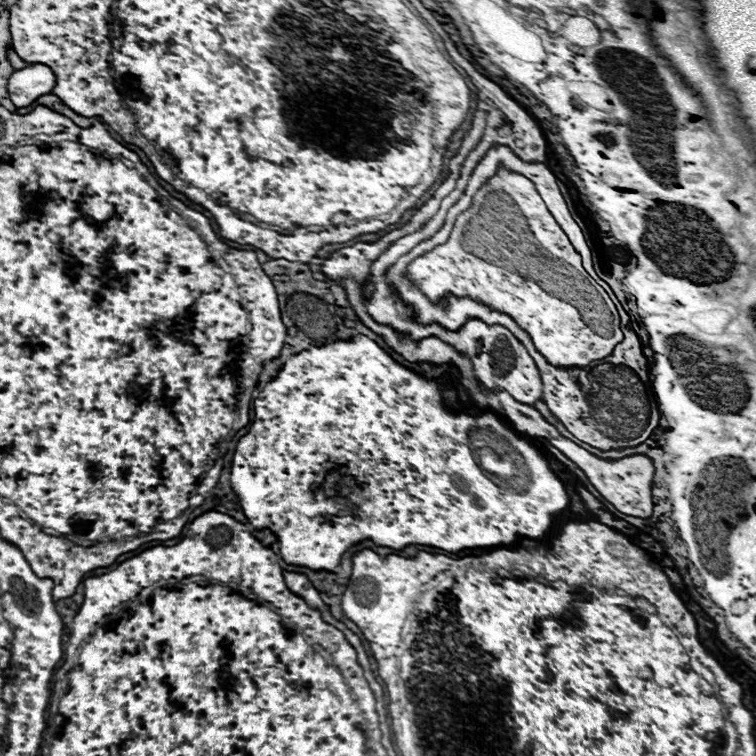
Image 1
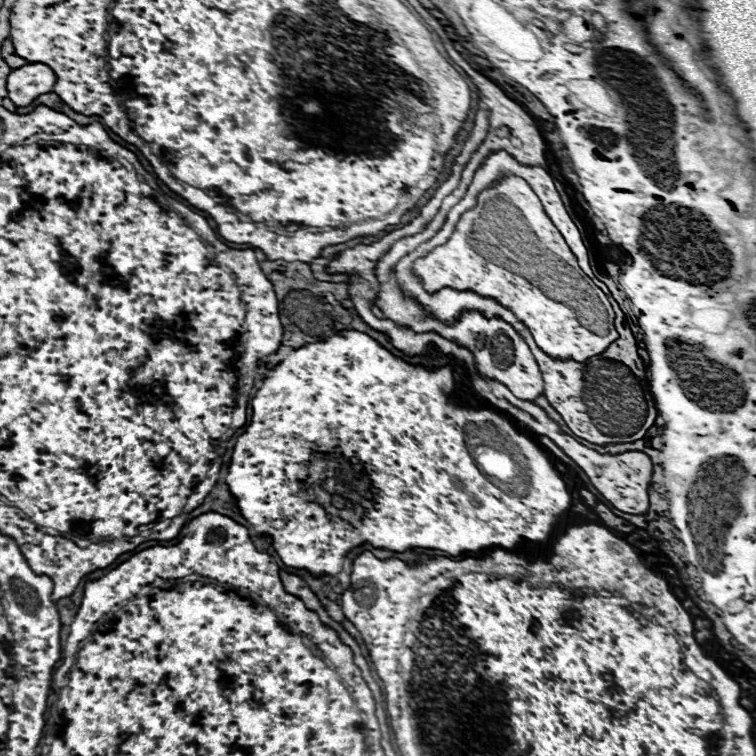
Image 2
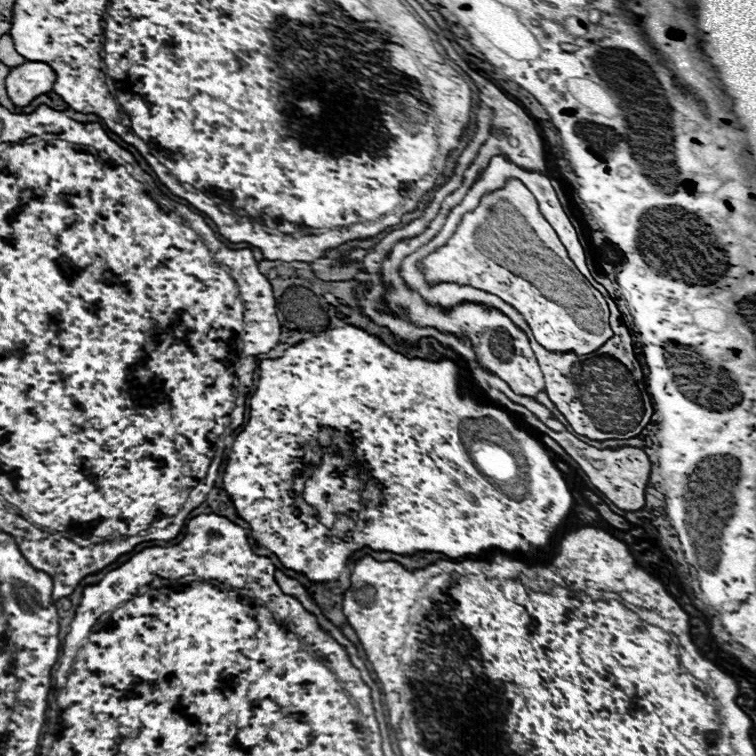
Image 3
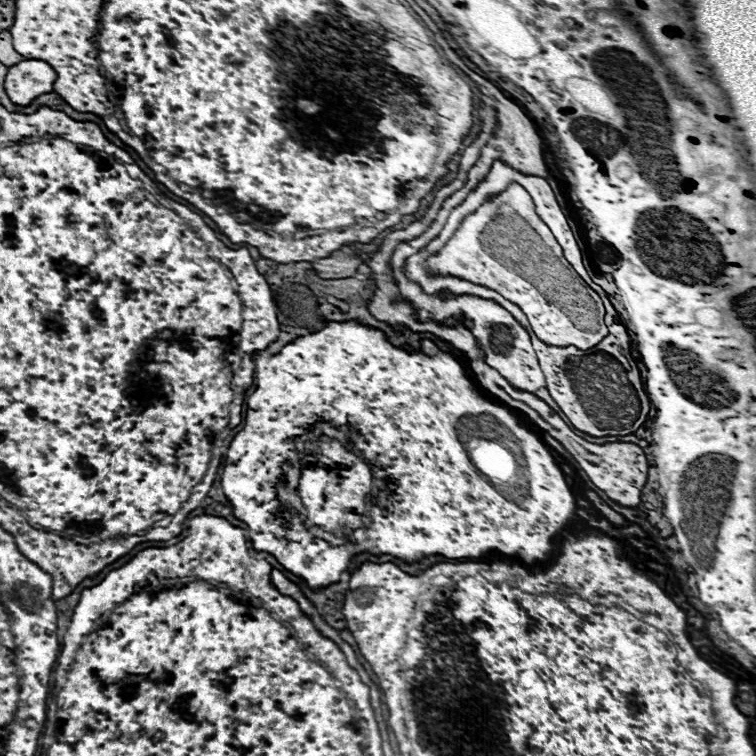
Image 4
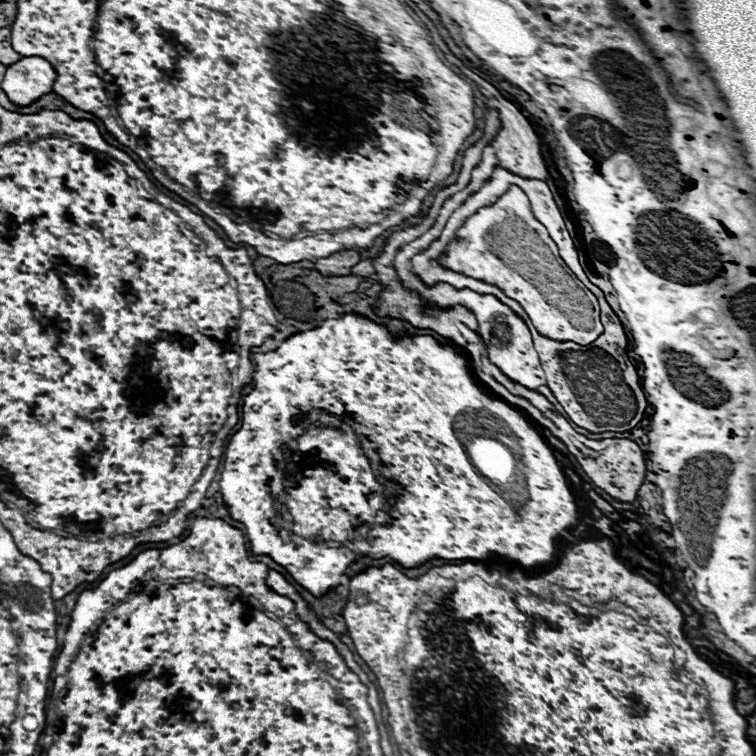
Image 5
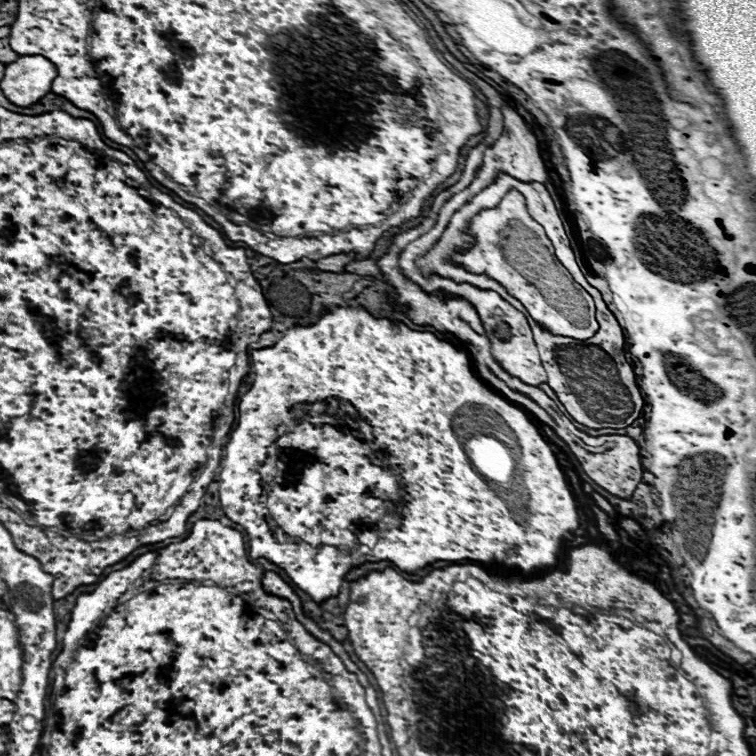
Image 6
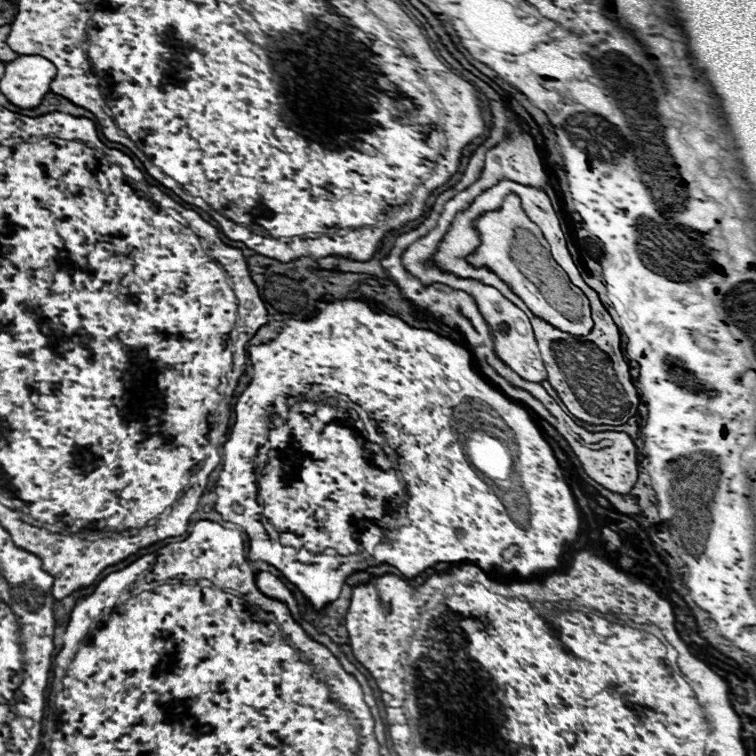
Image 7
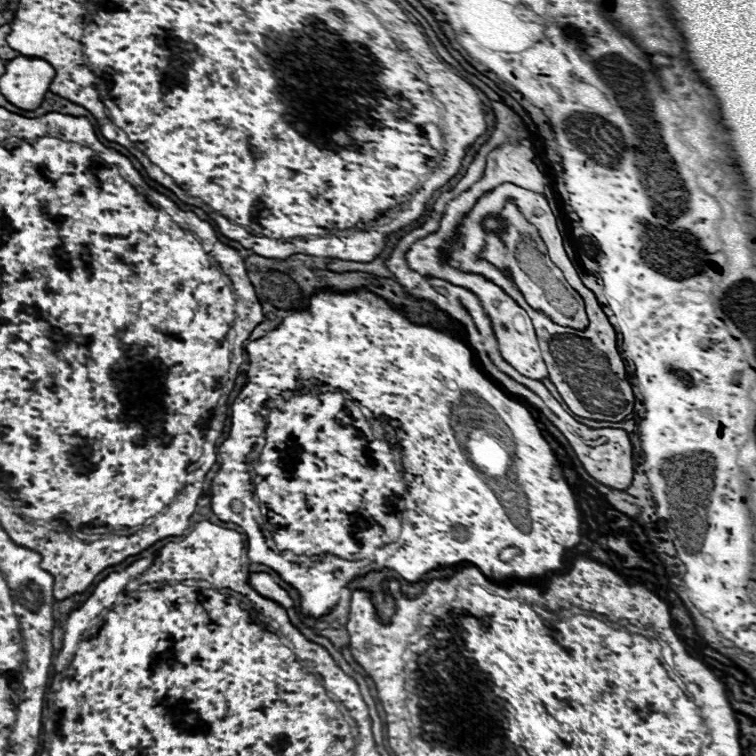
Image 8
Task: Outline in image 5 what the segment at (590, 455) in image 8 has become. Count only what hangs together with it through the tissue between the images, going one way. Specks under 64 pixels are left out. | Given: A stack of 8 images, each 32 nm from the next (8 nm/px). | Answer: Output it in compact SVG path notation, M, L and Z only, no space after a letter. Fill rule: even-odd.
M556 424L550 428L554 432L556 438L560 438L568 450L576 456L576 460L580 462L580 466L584 468L584 472L588 474L588 478L592 478L592 482L602 488L604 492L608 492L612 498L620 500L620 502L634 502L636 498L636 492L640 488L640 484L644 482L644 476L646 476L646 464L644 464L644 454L640 450L640 446L628 438L602 438L602 440L590 440L582 434L566 434L564 430L560 430ZM572 438L580 440L584 446L588 448L594 448L594 450L604 450L604 454L598 454L596 458L588 458L584 456L574 444L572 444Z

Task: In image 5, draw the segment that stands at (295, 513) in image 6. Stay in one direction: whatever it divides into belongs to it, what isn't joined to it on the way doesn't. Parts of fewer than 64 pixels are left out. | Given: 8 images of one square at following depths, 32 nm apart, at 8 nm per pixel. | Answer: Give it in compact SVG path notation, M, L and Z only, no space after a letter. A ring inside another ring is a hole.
M342 312L338 318L322 320L320 326L312 330L290 334L276 350L252 354L252 364L254 390L242 398L240 430L234 432L222 460L220 492L230 516L244 526L248 524L246 530L252 552L268 554L276 564L284 566L294 582L312 596L320 598L336 588L340 584L340 576L352 564L354 554L368 554L372 558L390 556L396 564L406 569L422 566L433 558L470 559L476 562L488 562L496 558L530 570L556 562L562 534L576 528L576 502L548 444L540 438L536 428L520 410L512 408L508 402L494 396L476 378L472 378L466 356L450 344L442 344L428 334L410 334L406 330L400 336L394 336L390 334L386 322L376 324L360 314ZM314 408L322 408L336 418L342 418L342 412L352 414L354 422L370 430L364 432L362 438L368 442L358 440L354 428L342 432L314 426L324 424L320 418L304 420L304 412ZM466 410L490 410L512 430L516 430L518 439L506 439L503 435L499 435L499 439L494 438L502 442L516 460L512 482L496 486L488 480L488 484L484 480L486 476L480 476L482 474L476 472L474 464L470 464L464 448L466 451L466 442L476 436L468 437L463 424L455 424L456 418ZM274 476L278 476L282 484L278 492L270 492L268 488ZM272 512L288 524L288 532L284 532L280 524L274 524L276 516L272 516ZM360 534L366 544L356 540L352 548L340 548L340 544L346 546Z

